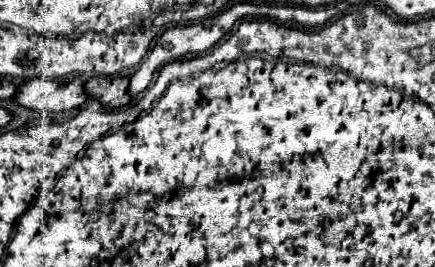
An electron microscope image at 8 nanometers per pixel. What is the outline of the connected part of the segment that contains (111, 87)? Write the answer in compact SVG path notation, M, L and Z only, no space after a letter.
M95 76L87 80L85 84L87 92L91 98L99 100L105 106L111 108L121 108L133 100L129 96L129 76L117 76L117 78L105 78L105 76Z

